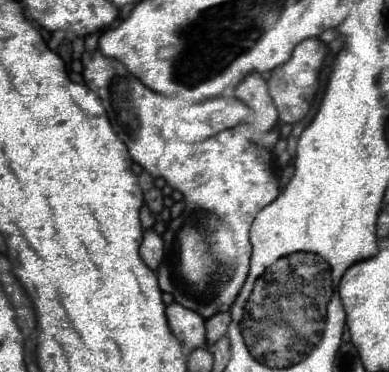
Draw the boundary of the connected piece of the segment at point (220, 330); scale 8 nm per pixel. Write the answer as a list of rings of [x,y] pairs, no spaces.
[[[217,313],[211,319],[207,319],[207,345],[217,343],[227,333],[229,323],[231,323],[229,313]]]

